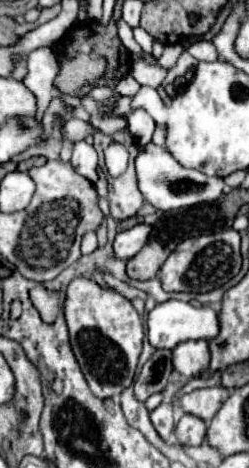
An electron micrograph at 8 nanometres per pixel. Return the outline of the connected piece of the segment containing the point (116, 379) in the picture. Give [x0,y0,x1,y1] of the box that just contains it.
[63,278,145,398]

